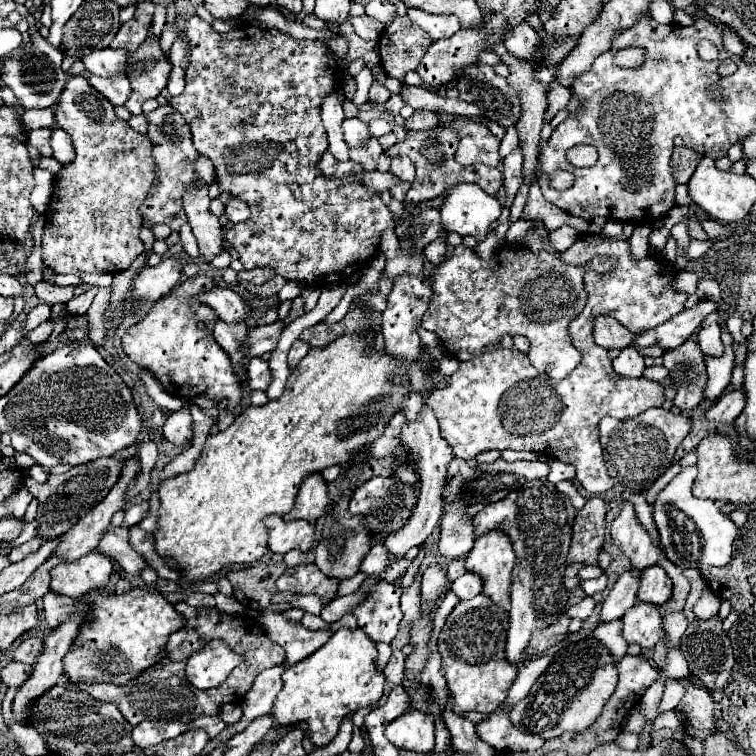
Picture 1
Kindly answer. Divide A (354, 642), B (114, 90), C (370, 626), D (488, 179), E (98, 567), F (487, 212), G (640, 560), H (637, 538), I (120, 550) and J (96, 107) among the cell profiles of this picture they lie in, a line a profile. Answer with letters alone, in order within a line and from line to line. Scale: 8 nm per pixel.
A
B
C
D
E
F
G H
I
J

